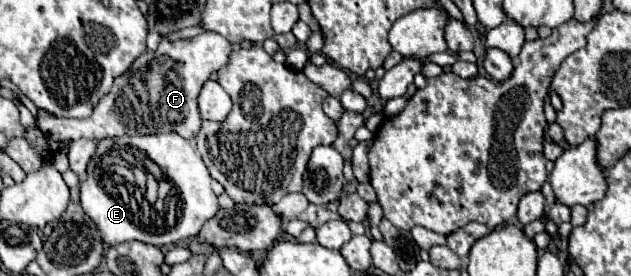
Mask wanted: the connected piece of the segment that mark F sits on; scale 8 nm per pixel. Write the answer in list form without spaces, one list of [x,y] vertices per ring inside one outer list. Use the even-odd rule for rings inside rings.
[[[203,32],[187,40],[163,40],[155,52],[141,54],[131,68],[113,82],[111,92],[99,100],[89,118],[57,118],[47,110],[39,110],[37,126],[53,140],[77,140],[81,136],[103,140],[107,136],[147,136],[151,132],[177,132],[185,140],[191,140],[199,134],[203,122],[197,106],[199,90],[211,72],[227,64],[229,54],[231,42],[217,32]]]

